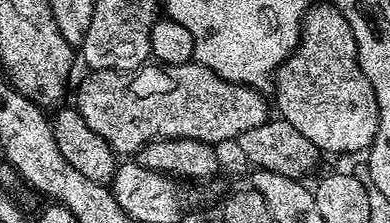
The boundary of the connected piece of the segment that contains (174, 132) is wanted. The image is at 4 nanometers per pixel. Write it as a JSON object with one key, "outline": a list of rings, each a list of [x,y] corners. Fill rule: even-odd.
{"outline":[[[195,61],[177,67],[145,65],[135,71],[88,71],[85,76],[76,91],[74,106],[86,125],[90,125],[120,157],[135,156],[155,139],[197,139],[213,145],[223,139],[239,140],[246,129],[254,129],[270,118],[269,100],[267,103],[257,88],[231,83]]]}

